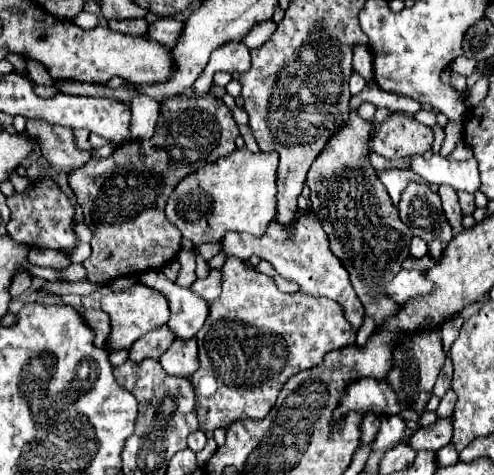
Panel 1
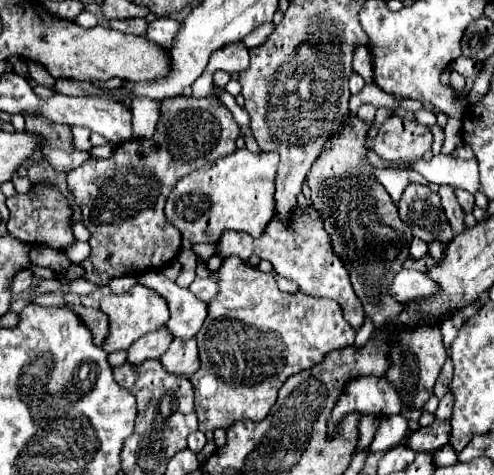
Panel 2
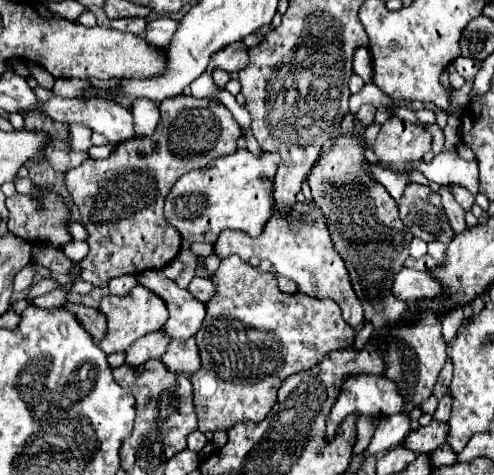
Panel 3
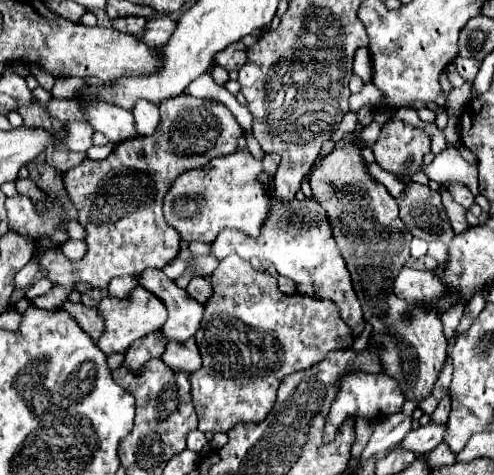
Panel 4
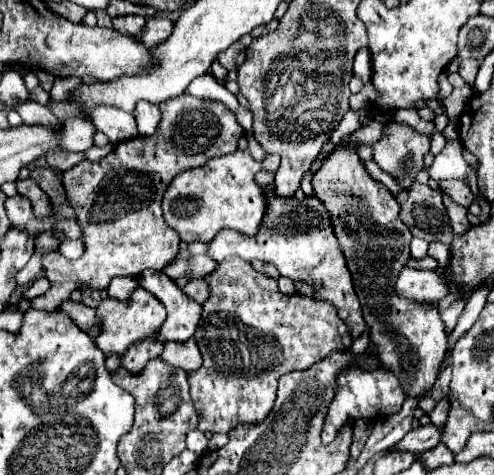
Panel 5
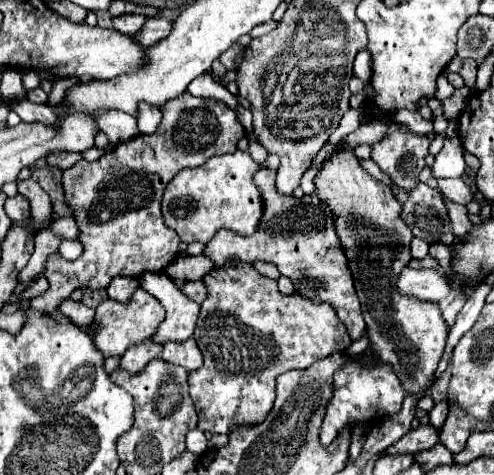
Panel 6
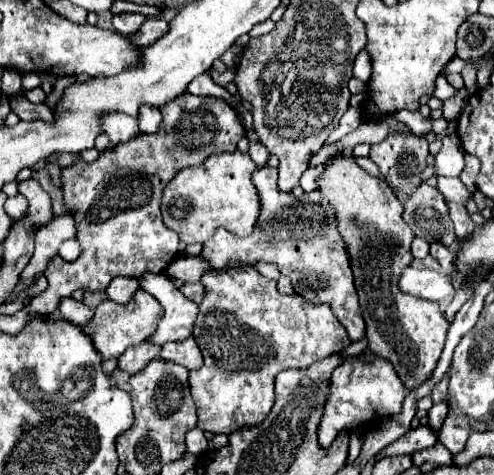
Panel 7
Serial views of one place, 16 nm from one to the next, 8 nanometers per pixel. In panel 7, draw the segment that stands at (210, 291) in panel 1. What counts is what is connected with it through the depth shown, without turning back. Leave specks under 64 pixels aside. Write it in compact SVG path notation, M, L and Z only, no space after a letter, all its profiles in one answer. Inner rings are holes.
M196 282L196 284L182 284L178 290L180 290L188 300L192 300L192 302L196 302L196 304L200 304L200 300L204 298L204 286L202 286L200 282Z

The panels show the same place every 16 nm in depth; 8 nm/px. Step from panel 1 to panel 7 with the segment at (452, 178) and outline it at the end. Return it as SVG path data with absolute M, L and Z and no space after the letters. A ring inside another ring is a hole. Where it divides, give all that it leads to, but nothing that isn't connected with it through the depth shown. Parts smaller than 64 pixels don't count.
M456 134L442 138L442 148L436 154L436 176L458 176L464 168L464 150Z

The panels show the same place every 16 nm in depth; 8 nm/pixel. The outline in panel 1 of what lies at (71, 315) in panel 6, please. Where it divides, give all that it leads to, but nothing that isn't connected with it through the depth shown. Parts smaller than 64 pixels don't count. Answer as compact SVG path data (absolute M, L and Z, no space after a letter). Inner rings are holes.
M76 306L76 310L80 310L84 322L92 328L94 332L94 344L98 348L104 348L106 340L108 340L108 334L110 334L110 324L108 324L108 314L102 312L102 310L92 310L92 308L84 308L84 306Z

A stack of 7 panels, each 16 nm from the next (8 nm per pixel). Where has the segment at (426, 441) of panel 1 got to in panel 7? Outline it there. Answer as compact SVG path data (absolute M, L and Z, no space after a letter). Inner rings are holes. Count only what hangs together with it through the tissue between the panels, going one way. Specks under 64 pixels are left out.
M418 426L412 428L408 434L400 436L400 440L394 440L392 446L382 448L376 458L384 458L384 456L404 456L404 454L414 454L418 450L430 448L432 444L436 444L438 438L436 434L428 428L428 426Z

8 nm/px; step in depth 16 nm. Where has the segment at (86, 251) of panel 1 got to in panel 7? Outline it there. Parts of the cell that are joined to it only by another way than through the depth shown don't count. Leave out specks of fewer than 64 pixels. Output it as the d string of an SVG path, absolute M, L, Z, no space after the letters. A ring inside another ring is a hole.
M66 240L62 246L60 246L60 256L64 258L64 260L68 260L68 262L72 262L72 260L76 260L78 256L80 256L80 244L78 244L78 240Z

